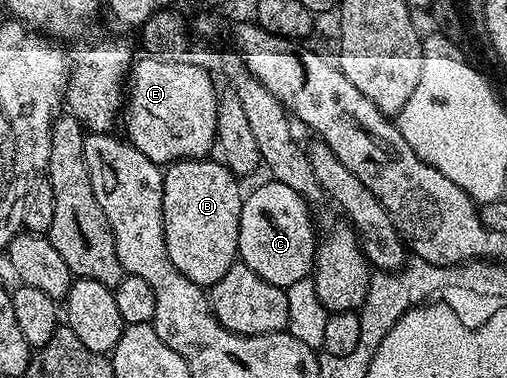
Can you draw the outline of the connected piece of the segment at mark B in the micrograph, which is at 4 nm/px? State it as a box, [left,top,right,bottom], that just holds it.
[162,157,242,289]

